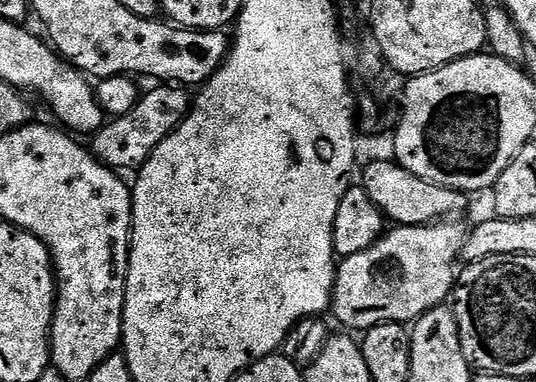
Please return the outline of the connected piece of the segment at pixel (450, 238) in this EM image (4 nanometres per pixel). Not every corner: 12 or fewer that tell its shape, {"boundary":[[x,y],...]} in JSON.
{"boundary":[[396,226],[336,270],[331,315],[407,325],[458,284],[466,228]]}

